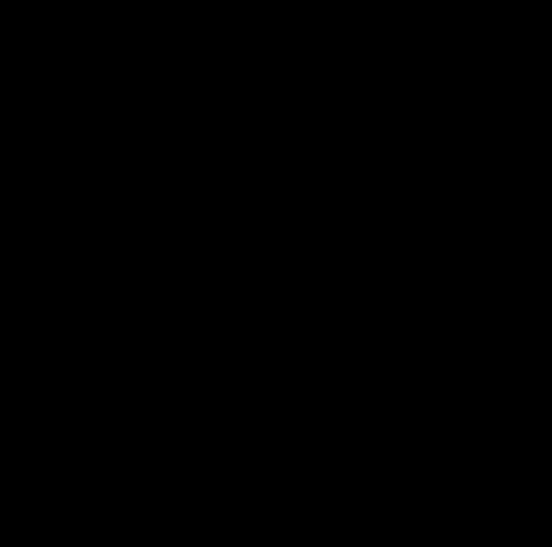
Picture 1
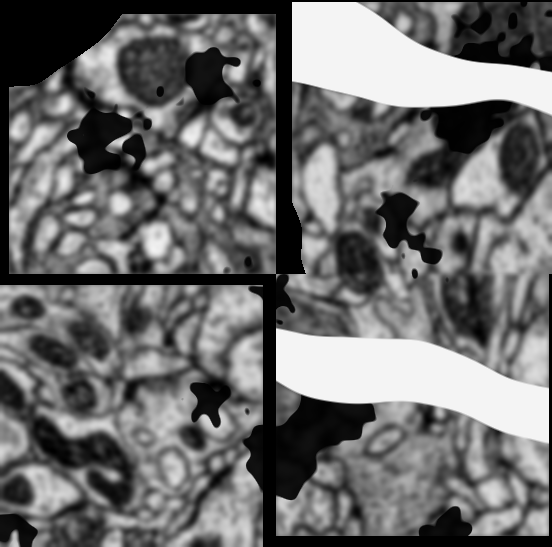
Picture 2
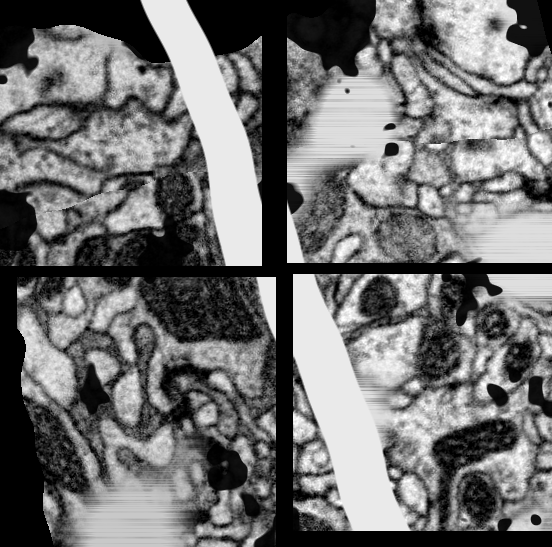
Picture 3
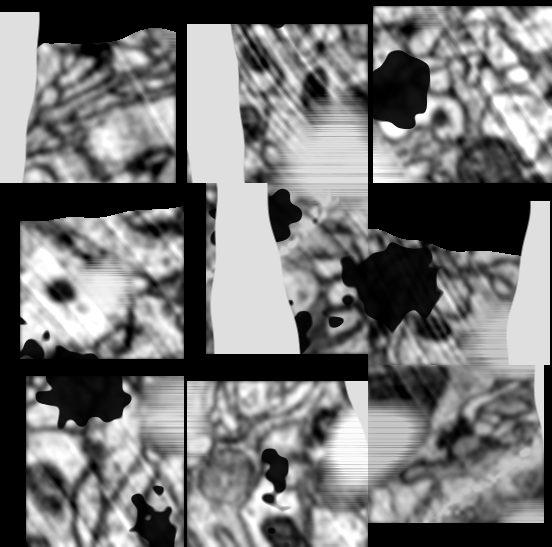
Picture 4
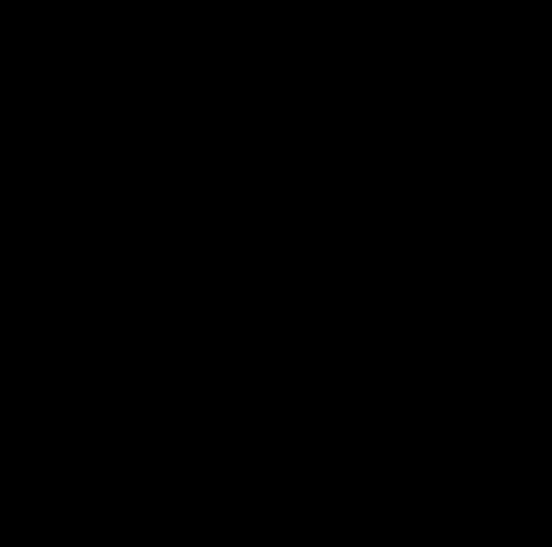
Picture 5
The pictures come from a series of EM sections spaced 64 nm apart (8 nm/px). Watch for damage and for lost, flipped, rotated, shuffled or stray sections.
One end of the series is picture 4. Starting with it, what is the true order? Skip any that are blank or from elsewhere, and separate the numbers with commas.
4, 3, 2

